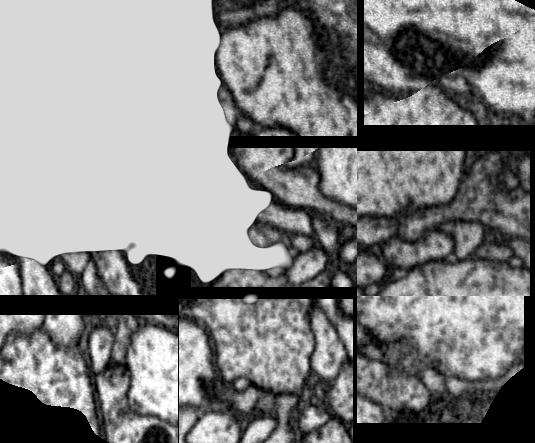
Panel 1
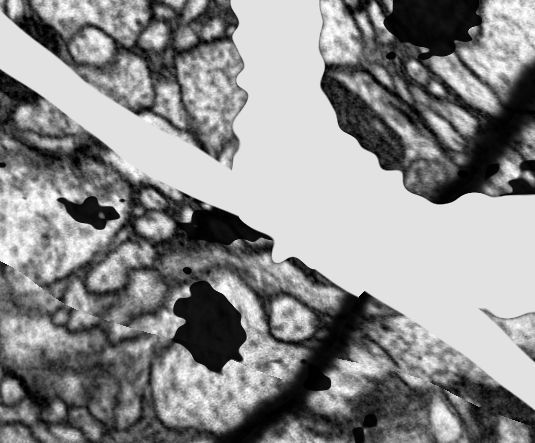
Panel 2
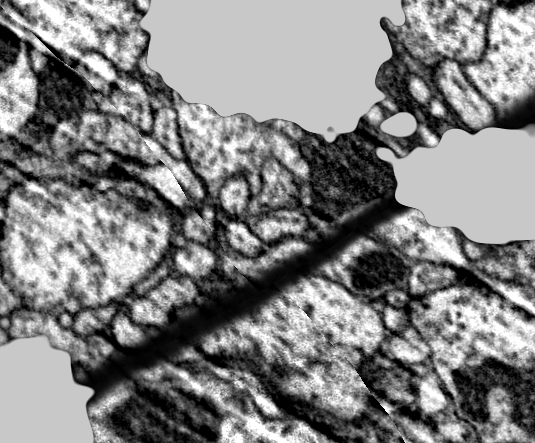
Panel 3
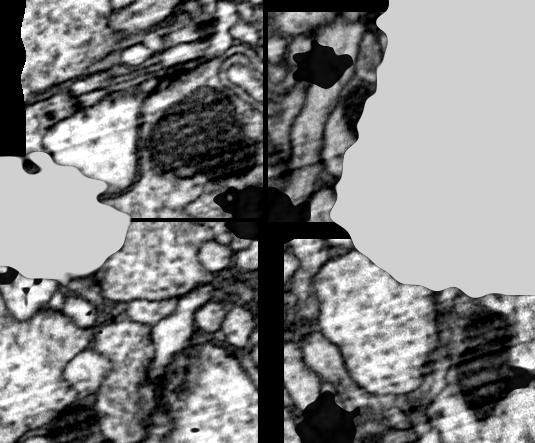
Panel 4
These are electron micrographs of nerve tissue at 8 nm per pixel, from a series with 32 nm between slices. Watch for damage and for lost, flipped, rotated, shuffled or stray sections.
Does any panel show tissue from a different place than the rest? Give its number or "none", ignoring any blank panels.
none

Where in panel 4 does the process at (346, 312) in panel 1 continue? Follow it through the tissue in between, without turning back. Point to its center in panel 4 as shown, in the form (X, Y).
(209, 316)

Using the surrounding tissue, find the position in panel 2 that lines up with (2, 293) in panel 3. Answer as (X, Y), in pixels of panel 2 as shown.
(3, 287)

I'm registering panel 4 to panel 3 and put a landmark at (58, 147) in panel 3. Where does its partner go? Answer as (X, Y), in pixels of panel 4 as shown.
(128, 436)

